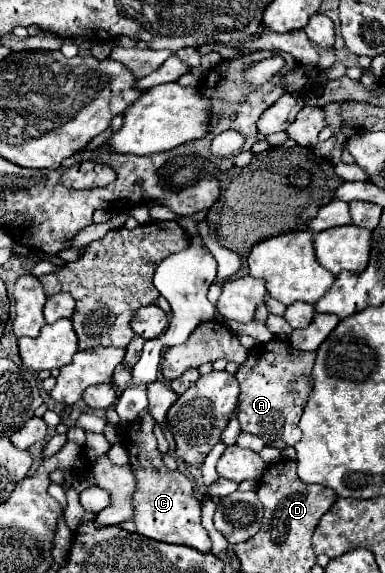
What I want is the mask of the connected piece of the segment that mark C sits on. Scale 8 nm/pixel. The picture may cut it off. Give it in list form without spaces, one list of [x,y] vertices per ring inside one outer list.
[[[146,410],[140,412],[140,416],[132,422],[132,426],[118,428],[120,444],[124,444],[124,448],[128,450],[130,468],[136,476],[136,490],[132,494],[134,516],[128,522],[122,522],[120,526],[128,532],[136,532],[152,540],[160,540],[168,544],[184,544],[200,552],[210,552],[212,542],[208,532],[200,524],[200,502],[194,498],[192,482],[182,472],[170,472],[164,466],[152,430],[154,430],[154,422]]]

